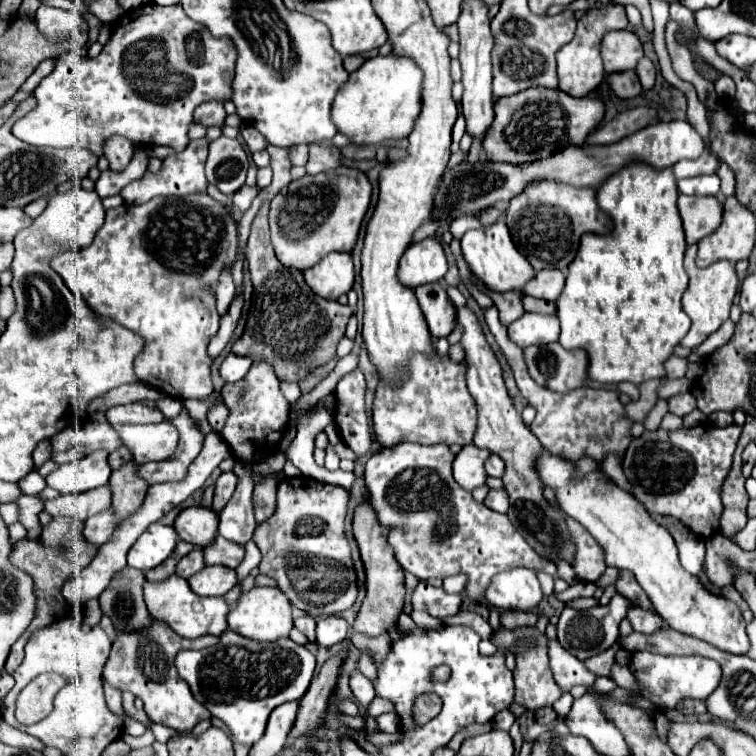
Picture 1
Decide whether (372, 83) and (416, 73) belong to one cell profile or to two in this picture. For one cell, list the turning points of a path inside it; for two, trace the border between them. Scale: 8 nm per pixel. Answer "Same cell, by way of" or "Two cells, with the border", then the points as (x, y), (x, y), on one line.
Same cell, by way of (381, 85)

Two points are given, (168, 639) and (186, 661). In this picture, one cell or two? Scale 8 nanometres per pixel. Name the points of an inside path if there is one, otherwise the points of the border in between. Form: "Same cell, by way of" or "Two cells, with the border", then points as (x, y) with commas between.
Two cells, with the border (191, 689), (189, 684), (183, 678), (180, 678), (179, 672), (176, 666), (174, 666), (174, 656), (184, 650), (201, 650), (209, 646)

